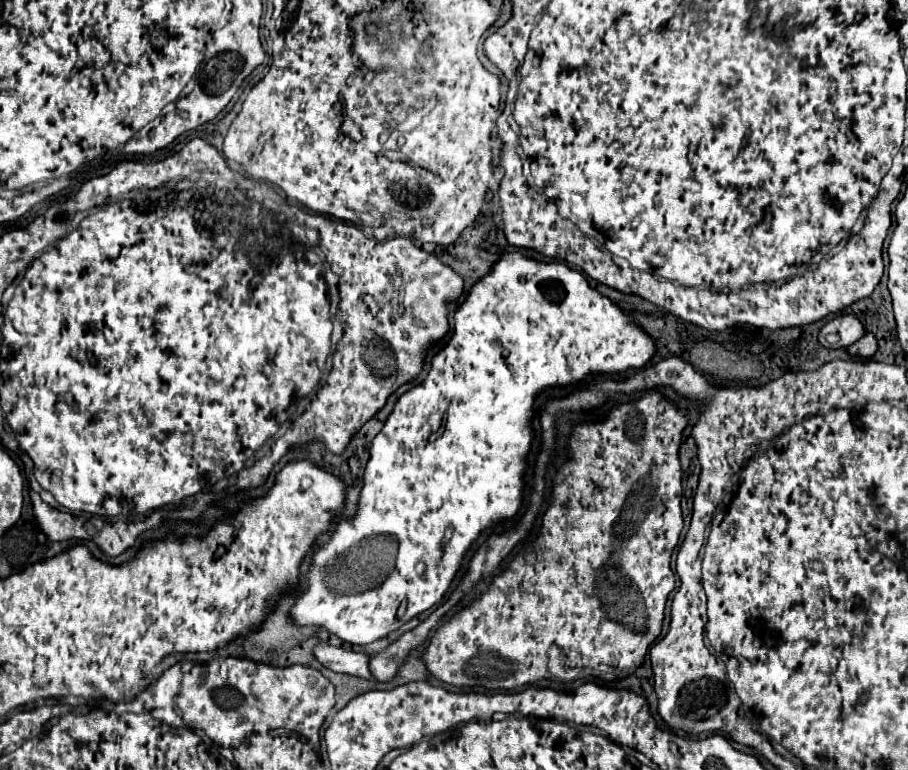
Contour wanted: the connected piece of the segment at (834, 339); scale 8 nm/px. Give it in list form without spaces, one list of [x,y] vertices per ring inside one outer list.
[[[837,316],[829,320],[821,330],[819,330],[819,342],[825,348],[837,350],[837,348],[847,348],[849,344],[857,342],[865,334],[863,324],[855,316]]]

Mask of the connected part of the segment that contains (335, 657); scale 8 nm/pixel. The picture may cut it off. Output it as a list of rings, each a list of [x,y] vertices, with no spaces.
[[[317,644],[313,648],[315,658],[329,670],[337,674],[349,674],[359,678],[371,678],[369,672],[369,656],[365,652],[353,652],[329,644]]]

